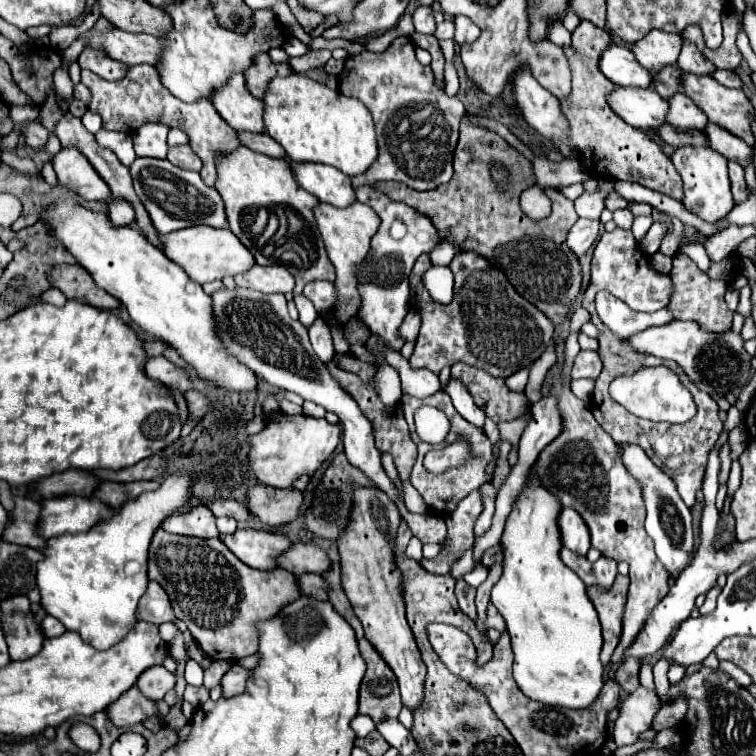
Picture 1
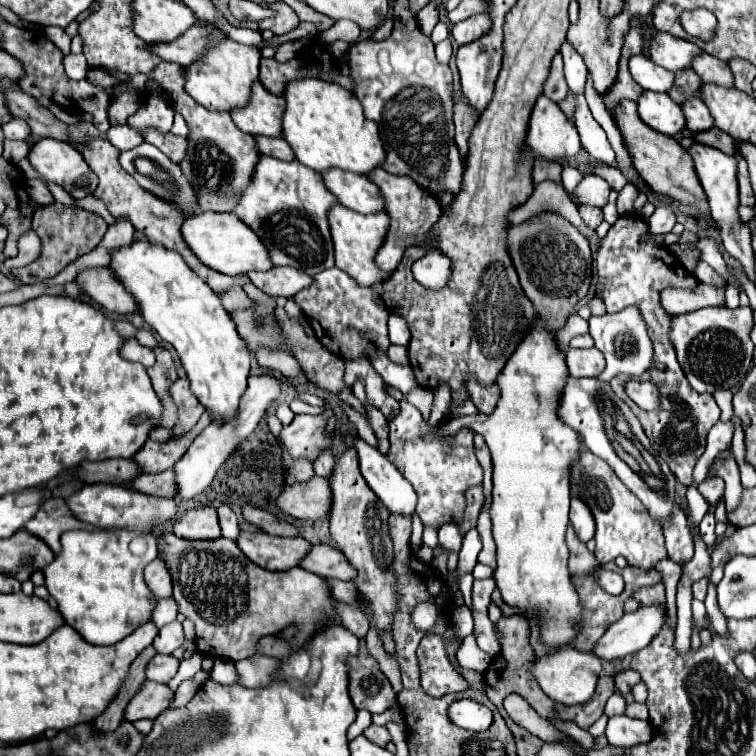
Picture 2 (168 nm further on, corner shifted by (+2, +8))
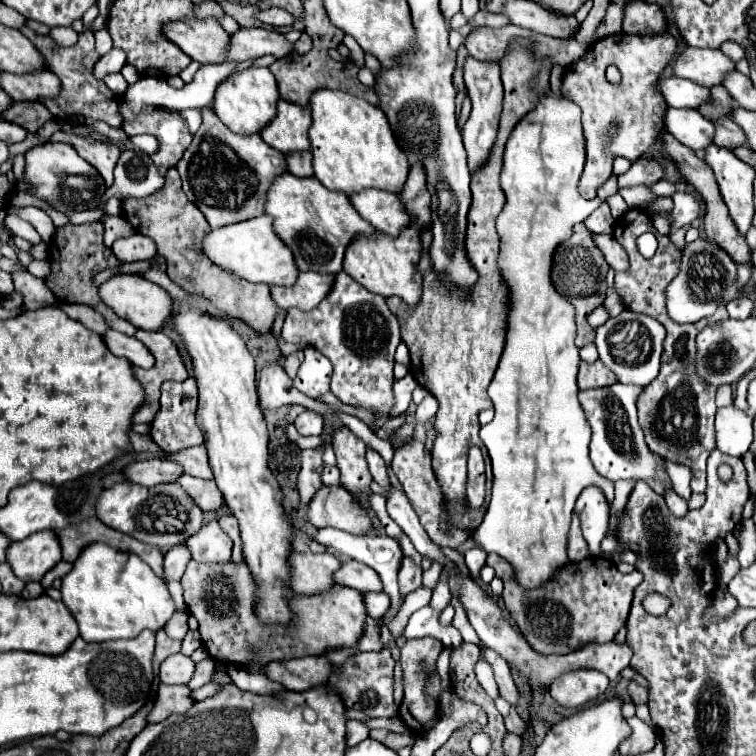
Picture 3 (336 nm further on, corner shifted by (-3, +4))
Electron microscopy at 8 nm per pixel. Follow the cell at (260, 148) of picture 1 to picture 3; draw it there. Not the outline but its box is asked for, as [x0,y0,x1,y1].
[287,151,313,177]

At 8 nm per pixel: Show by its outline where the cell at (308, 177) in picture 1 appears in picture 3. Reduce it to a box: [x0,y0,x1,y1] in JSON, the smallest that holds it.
[351,189,411,237]

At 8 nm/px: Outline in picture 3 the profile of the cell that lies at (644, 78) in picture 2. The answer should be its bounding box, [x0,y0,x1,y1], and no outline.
[657,77,709,109]

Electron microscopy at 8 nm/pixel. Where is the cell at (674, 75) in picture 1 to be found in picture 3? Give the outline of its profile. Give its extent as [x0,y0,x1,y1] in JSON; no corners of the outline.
[699,85,735,121]

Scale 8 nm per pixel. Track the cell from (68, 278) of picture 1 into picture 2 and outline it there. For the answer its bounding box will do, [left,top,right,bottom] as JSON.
[74,267,138,313]

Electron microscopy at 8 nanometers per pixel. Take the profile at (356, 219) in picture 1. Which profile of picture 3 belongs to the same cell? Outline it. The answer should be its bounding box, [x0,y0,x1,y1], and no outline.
[343,227,423,307]

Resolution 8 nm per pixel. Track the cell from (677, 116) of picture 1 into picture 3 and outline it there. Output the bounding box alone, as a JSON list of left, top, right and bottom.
[715,119,745,149]

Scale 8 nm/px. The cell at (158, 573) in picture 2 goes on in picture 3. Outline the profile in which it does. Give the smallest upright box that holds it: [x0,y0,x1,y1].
[165,545,191,581]

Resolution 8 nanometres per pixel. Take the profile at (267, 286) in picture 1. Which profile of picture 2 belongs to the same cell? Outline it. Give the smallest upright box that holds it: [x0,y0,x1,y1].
[246,267,312,297]

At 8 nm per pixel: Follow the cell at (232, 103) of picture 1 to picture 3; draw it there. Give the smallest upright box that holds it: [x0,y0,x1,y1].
[261,101,313,155]

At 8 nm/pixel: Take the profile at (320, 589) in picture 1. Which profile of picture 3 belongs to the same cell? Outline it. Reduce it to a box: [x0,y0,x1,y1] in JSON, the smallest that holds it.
[363,593,389,619]

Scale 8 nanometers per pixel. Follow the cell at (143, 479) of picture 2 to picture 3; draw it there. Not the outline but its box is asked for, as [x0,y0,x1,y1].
[177,475,223,513]

